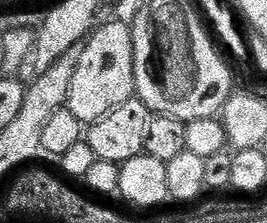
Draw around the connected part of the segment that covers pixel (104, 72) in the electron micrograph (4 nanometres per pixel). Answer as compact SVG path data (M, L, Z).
M119 22L111 23L101 23L84 40L76 56L74 78L70 78L70 94L66 106L70 110L70 114L74 114L74 118L78 118L81 125L84 126L110 114L110 110L122 106L122 102L136 96L131 27Z

